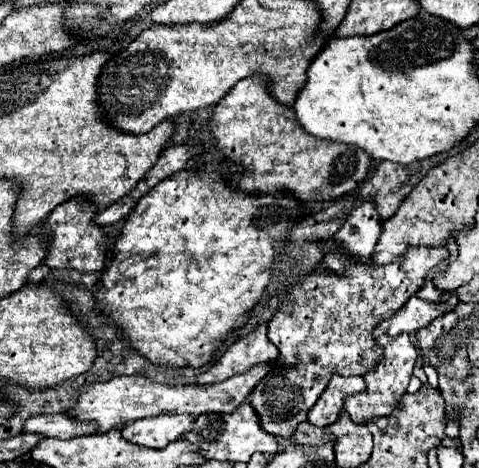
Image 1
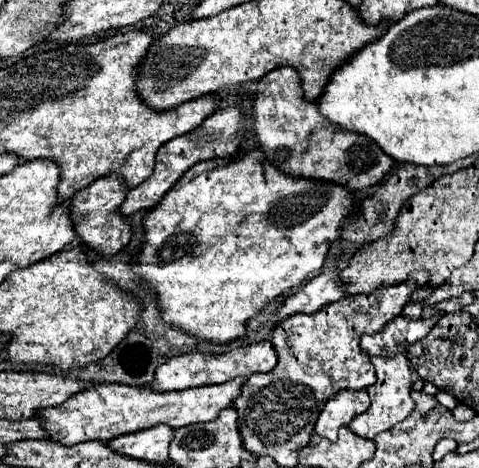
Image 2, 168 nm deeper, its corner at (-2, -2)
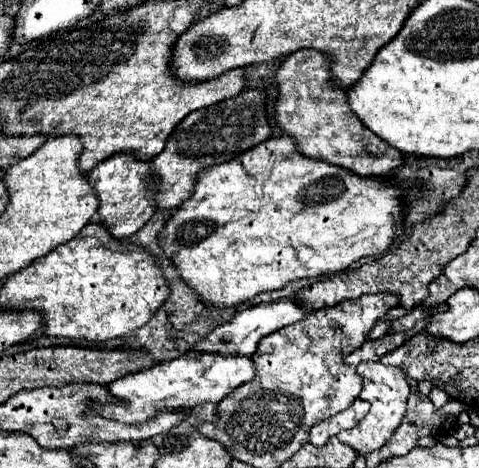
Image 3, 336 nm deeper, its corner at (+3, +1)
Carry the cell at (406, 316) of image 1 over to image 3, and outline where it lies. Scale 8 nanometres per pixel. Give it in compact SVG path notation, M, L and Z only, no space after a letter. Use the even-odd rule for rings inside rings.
M387 334L379 340L367 340L363 346L349 352L345 356L345 362L351 364L351 366L357 366L361 360L379 360L383 354L401 346L403 338L405 338L405 334Z

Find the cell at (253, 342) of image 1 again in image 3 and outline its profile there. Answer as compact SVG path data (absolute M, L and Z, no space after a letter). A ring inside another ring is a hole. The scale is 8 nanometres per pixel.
M181 354L169 362L155 364L151 368L139 370L135 374L127 374L123 378L113 380L107 388L119 400L125 400L125 406L95 406L97 412L105 418L113 418L119 422L145 422L155 416L157 408L183 408L183 406L199 406L205 402L217 404L227 394L231 394L237 386L253 380L257 374L257 366L253 356L227 356L227 354Z

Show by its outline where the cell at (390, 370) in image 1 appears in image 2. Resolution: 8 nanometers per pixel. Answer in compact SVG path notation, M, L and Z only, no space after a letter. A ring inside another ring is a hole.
M398 353L396 357L390 357L390 359L372 357L372 365L376 369L376 383L366 389L372 399L372 405L366 413L354 417L354 421L348 425L352 433L356 433L358 437L364 437L364 439L374 439L378 433L392 429L398 421L404 421L414 409L414 401L410 397L412 375L410 375L410 363L406 359L406 355Z

